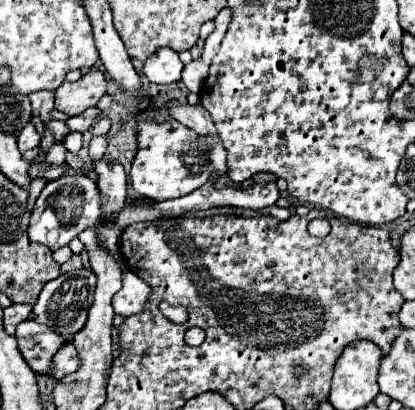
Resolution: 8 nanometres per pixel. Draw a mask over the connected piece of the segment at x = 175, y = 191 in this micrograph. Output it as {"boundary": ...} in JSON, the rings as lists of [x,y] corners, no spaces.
{"boundary":[[[144,120],[138,124],[138,152],[130,170],[130,186],[136,196],[148,198],[150,202],[174,200],[198,190],[206,184],[210,170],[226,172],[226,150],[222,140],[204,140],[204,136],[196,136],[188,126],[170,120],[164,124]]]}

